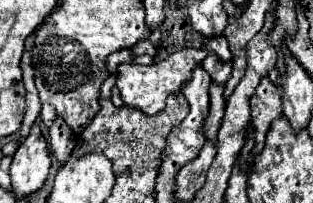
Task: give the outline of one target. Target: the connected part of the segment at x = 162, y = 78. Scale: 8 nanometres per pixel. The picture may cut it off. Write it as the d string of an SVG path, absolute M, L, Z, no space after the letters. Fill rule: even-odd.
M179 49L179 51L171 53L167 59L161 59L151 65L135 65L135 63L119 65L117 87L121 91L123 103L127 107L141 109L145 115L155 115L155 113L163 111L167 95L181 89L183 79L187 79L187 75L191 75L191 67L197 67L207 55L209 55L209 51L203 51L203 49Z

